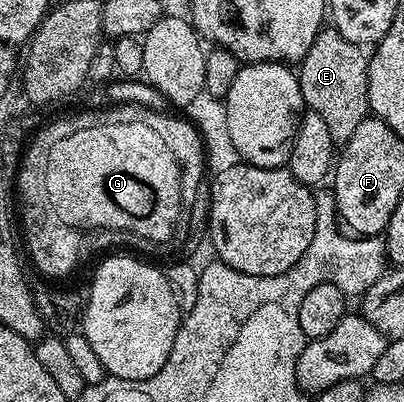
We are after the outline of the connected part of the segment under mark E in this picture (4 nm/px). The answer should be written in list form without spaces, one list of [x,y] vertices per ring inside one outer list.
[[[335,26],[321,27],[310,53],[298,64],[298,78],[304,106],[307,110],[318,113],[326,127],[330,129],[333,143],[343,145],[354,137],[354,129],[369,118],[368,109],[368,60],[365,48],[359,43],[346,41]]]

